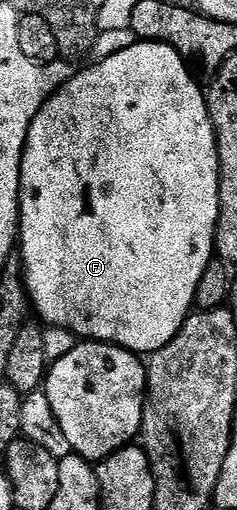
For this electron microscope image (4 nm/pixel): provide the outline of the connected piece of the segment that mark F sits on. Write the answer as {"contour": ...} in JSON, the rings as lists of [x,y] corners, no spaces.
{"contour":[[[138,40],[138,41],[137,41],[137,42],[136,42],[136,43],[135,43],[135,44],[134,44],[134,45],[133,45],[133,46],[132,46],[132,47],[131,47],[131,48],[123,48],[123,52],[115,52],[115,53],[114,53],[114,54],[112,54],[112,55],[111,55],[111,56],[107,56],[107,57],[106,57],[106,58],[102,58],[102,59],[100,59],[100,60],[97,60],[97,61],[94,61],[94,62],[93,62],[93,63],[92,63],[92,64],[93,64],[93,65],[94,65],[94,66],[89,66],[89,67],[87,67],[87,68],[86,68],[86,70],[81,70],[81,71],[79,71],[79,72],[78,72],[78,74],[77,74],[77,75],[75,75],[75,76],[74,76],[74,78],[73,78],[73,79],[71,79],[71,80],[70,80],[70,82],[69,82],[69,83],[67,83],[67,84],[66,84],[66,86],[61,86],[61,85],[58,85],[58,86],[57,86],[57,87],[56,87],[56,89],[54,89],[54,91],[53,91],[53,94],[52,94],[52,95],[51,95],[51,97],[49,97],[49,98],[48,98],[48,99],[47,99],[47,100],[46,100],[46,101],[45,101],[45,103],[44,103],[44,104],[43,104],[43,108],[42,108],[42,109],[41,109],[41,110],[40,110],[40,111],[39,111],[39,112],[38,112],[38,114],[37,114],[37,115],[36,115],[36,116],[35,116],[35,120],[34,120],[34,121],[33,121],[33,123],[32,123],[32,124],[31,124],[31,128],[30,128],[30,129],[29,129],[29,131],[28,131],[28,132],[27,132],[27,140],[26,140],[26,141],[25,141],[25,151],[24,151],[24,152],[23,152],[23,156],[22,156],[22,157],[21,157],[21,221],[20,221],[20,223],[19,223],[19,257],[20,257],[20,259],[21,259],[21,264],[22,264],[22,267],[23,267],[23,273],[24,273],[24,275],[25,275],[25,288],[26,288],[26,291],[27,291],[27,293],[28,293],[28,295],[29,295],[29,301],[30,301],[30,303],[31,303],[31,306],[32,306],[32,309],[33,309],[33,310],[34,310],[34,311],[35,311],[35,314],[38,314],[38,316],[39,316],[39,317],[41,317],[41,318],[42,318],[42,319],[41,319],[41,318],[39,318],[39,317],[37,317],[37,318],[38,318],[38,319],[40,319],[40,321],[41,321],[41,322],[42,322],[42,323],[45,323],[45,324],[48,324],[48,325],[49,325],[49,326],[58,326],[58,327],[59,327],[59,328],[63,328],[63,329],[64,329],[64,330],[70,330],[70,331],[71,331],[71,333],[73,333],[73,334],[76,334],[76,335],[77,335],[77,337],[78,337],[78,339],[81,339],[81,340],[92,340],[92,341],[94,341],[94,342],[107,342],[107,343],[109,343],[109,345],[111,345],[111,346],[122,346],[122,347],[123,347],[123,348],[124,348],[124,350],[129,350],[129,351],[130,351],[130,352],[131,352],[131,353],[132,353],[132,354],[136,354],[136,355],[138,355],[138,356],[148,356],[148,355],[150,355],[150,354],[153,354],[153,353],[154,353],[154,352],[155,352],[155,351],[157,351],[157,350],[162,350],[162,348],[163,348],[163,347],[164,347],[164,346],[165,346],[165,345],[166,345],[166,344],[167,344],[167,343],[169,343],[169,342],[170,342],[170,341],[171,341],[171,340],[172,340],[172,338],[174,338],[174,337],[175,337],[175,336],[176,336],[176,335],[177,335],[177,333],[178,333],[178,332],[180,332],[180,330],[181,330],[181,325],[182,325],[182,324],[183,324],[183,323],[185,323],[185,320],[186,320],[186,318],[188,318],[188,317],[189,317],[189,315],[190,315],[190,313],[191,313],[191,311],[192,311],[192,310],[193,310],[193,309],[194,309],[194,306],[195,306],[195,288],[199,288],[199,280],[203,280],[203,272],[204,272],[204,271],[205,271],[205,270],[206,270],[206,269],[207,269],[207,268],[208,268],[208,266],[209,266],[209,263],[210,263],[210,262],[212,262],[212,261],[214,261],[214,258],[215,258],[215,251],[214,251],[214,249],[213,249],[213,238],[214,238],[214,236],[215,236],[215,235],[216,235],[216,234],[217,234],[217,221],[218,221],[218,220],[219,220],[219,156],[218,156],[218,155],[217,155],[217,137],[216,137],[216,136],[215,136],[215,132],[214,132],[214,131],[213,131],[213,125],[212,125],[212,124],[211,124],[211,116],[210,116],[210,115],[209,115],[209,104],[208,104],[208,101],[207,101],[207,94],[206,94],[206,91],[205,91],[205,90],[204,90],[204,89],[202,89],[202,87],[201,87],[201,90],[200,90],[200,88],[199,88],[199,87],[197,87],[197,82],[196,82],[196,80],[197,80],[197,81],[198,81],[198,79],[197,79],[197,78],[196,78],[196,77],[195,77],[195,74],[194,74],[194,71],[192,71],[192,70],[190,70],[190,69],[189,69],[189,63],[188,63],[188,62],[186,62],[186,61],[185,61],[185,59],[184,59],[184,58],[182,58],[182,56],[181,56],[181,53],[180,53],[180,52],[179,52],[179,51],[177,51],[177,50],[176,50],[176,49],[175,49],[175,48],[171,48],[171,47],[170,47],[170,46],[168,46],[168,45],[167,45],[167,44],[163,44],[163,43],[162,43],[162,42],[146,42],[146,41],[144,41],[144,40]]]}

